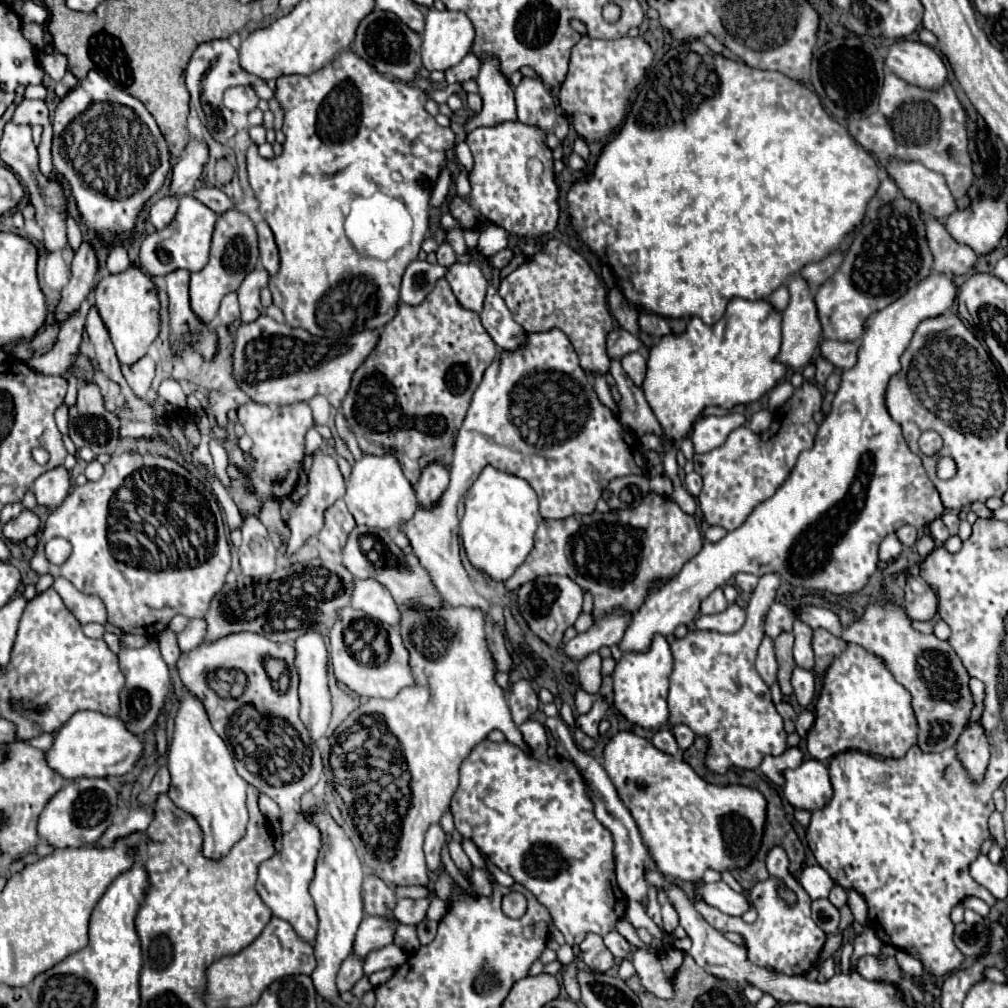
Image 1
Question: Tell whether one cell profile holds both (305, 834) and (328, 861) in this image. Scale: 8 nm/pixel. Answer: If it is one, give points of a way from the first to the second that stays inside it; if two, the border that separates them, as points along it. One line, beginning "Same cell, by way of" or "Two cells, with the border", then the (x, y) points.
Two cells, with the border (302, 815), (316, 823), (323, 835), (323, 845), (316, 863), (315, 877), (309, 886), (309, 892), (314, 900), (319, 921), (315, 940)

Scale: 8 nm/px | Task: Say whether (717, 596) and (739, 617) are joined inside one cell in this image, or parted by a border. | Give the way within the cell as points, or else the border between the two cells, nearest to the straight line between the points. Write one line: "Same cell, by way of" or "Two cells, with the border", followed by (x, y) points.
Two cells, with the border (699, 614), (713, 615), (714, 613), (721, 613), (729, 607), (729, 604)

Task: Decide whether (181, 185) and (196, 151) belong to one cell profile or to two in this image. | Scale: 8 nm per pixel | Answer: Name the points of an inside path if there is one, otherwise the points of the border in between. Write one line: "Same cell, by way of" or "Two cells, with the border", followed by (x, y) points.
Same cell, by way of (185, 167)

